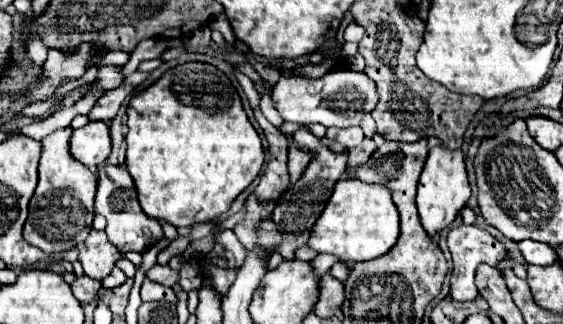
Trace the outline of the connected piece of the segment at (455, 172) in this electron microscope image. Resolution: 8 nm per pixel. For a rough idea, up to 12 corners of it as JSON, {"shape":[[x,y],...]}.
{"shape":[[434,146],[416,194],[436,236],[470,198],[462,150]]}

